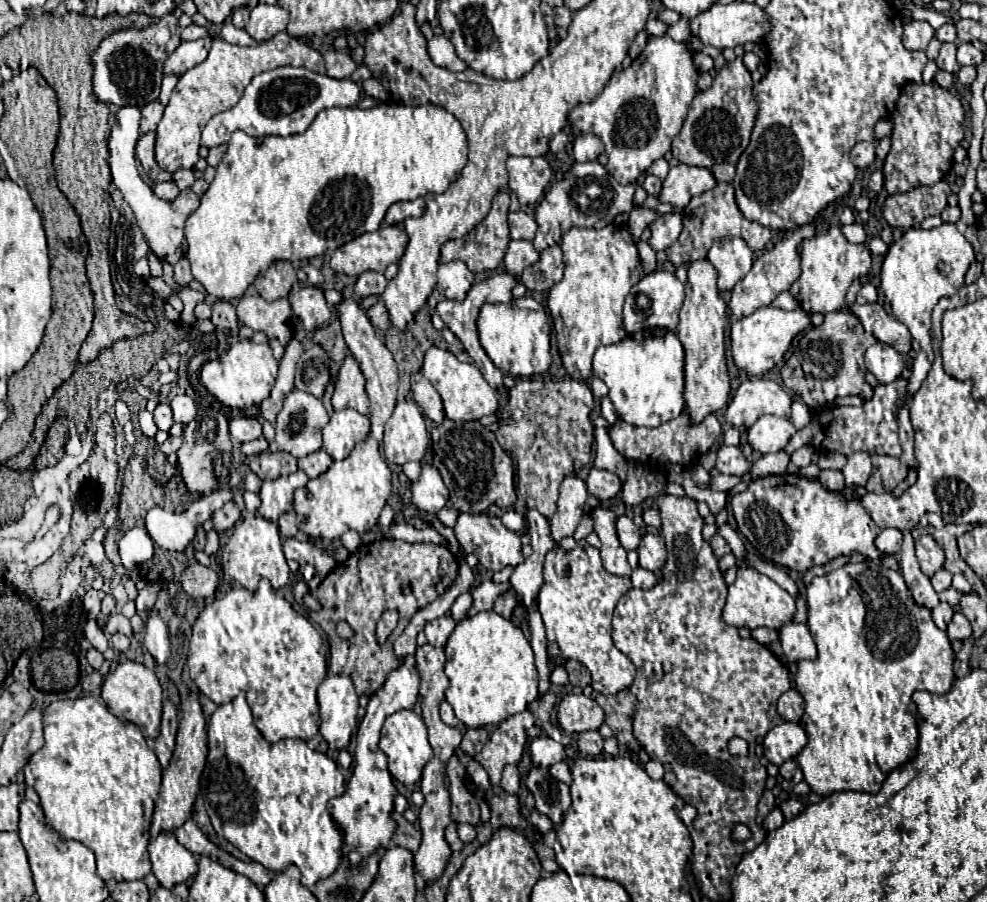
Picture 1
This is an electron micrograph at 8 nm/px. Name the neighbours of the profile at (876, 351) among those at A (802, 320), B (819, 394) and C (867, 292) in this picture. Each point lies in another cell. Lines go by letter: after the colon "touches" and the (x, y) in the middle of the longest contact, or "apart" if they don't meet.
A: apart
B: touches (864, 355)
C: apart

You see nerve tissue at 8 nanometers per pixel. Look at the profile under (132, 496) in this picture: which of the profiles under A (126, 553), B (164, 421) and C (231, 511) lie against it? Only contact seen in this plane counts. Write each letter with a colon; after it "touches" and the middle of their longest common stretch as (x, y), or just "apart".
A: touches (121, 538)
B: apart
C: apart

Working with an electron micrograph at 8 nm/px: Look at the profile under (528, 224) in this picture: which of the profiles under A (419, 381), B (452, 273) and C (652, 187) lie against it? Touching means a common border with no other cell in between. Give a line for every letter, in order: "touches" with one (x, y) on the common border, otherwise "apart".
A: apart
B: apart
C: apart

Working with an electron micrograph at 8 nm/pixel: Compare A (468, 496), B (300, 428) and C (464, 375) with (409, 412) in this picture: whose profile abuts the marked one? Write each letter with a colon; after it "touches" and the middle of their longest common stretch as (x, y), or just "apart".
A: touches (429, 436)
B: apart
C: apart

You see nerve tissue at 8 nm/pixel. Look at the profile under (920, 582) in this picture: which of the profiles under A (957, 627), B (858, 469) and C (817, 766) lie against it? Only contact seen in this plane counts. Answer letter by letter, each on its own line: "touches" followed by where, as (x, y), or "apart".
A: apart
B: apart
C: touches (911, 594)

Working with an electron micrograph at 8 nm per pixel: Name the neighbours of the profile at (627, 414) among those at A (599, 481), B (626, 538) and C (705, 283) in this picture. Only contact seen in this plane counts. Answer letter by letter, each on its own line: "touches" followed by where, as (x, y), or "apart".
A: apart
B: apart
C: touches (683, 368)

